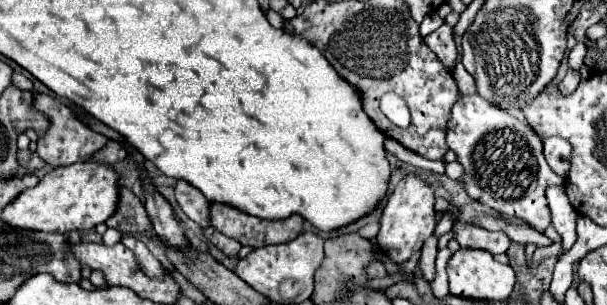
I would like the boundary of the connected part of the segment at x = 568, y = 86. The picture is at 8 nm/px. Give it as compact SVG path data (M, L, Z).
M567 72L565 74L565 78L557 84L557 90L559 90L559 94L563 94L563 96L569 96L569 94L573 94L575 92L575 88L579 86L579 78L577 78L577 72Z

